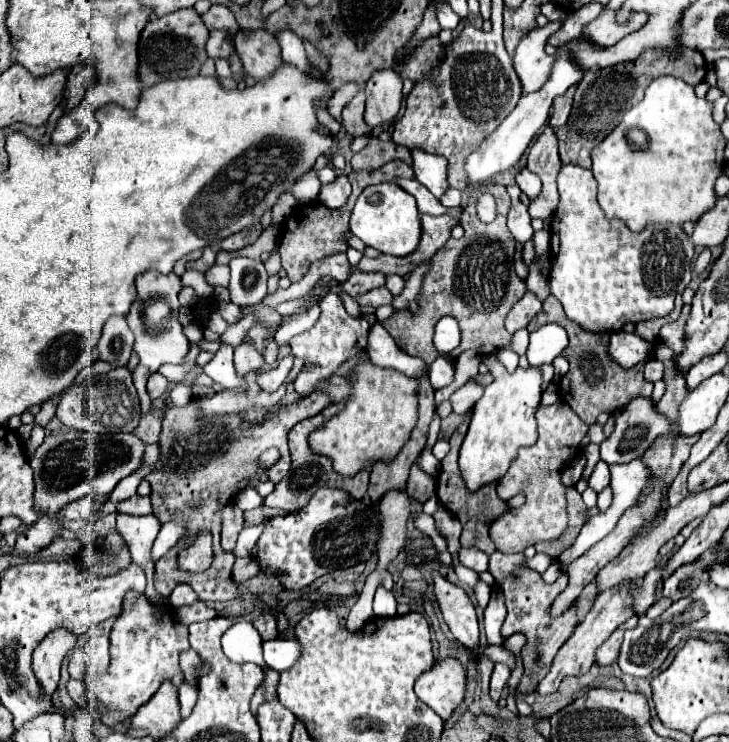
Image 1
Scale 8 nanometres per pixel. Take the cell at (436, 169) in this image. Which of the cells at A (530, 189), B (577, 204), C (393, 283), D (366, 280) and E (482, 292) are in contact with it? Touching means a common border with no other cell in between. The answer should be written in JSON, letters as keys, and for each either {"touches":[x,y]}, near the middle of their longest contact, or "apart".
{"A":"apart","B":"apart","C":"apart","D":"apart","E":"apart"}

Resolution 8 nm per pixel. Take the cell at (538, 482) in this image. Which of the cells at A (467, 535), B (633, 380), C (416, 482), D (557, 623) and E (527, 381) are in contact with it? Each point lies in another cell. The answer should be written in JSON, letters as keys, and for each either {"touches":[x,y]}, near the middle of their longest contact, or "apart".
{"A":{"touches":[489,529]},"B":{"touches":[574,411]},"C":"apart","D":{"touches":[508,553]},"E":{"touches":[523,446]}}

